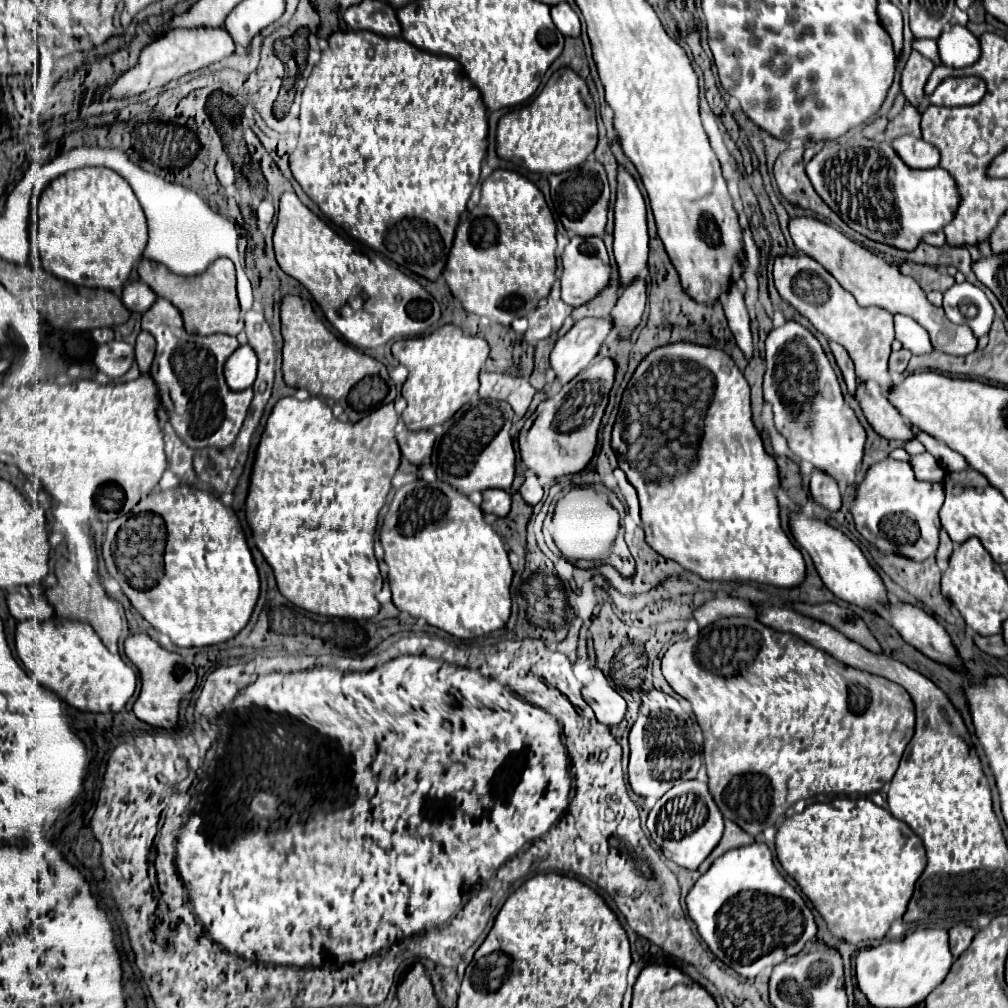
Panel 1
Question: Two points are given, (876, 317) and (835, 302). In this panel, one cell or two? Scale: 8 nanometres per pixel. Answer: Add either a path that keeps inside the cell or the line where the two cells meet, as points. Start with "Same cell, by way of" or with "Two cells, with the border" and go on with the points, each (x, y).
Same cell, by way of (857, 317)

